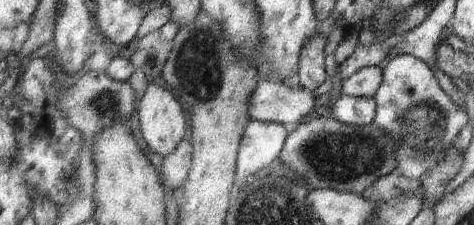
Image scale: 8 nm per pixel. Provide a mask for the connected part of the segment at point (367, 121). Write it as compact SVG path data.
M341 94L332 107L336 119L353 126L370 125L375 121L377 103L375 98Z

